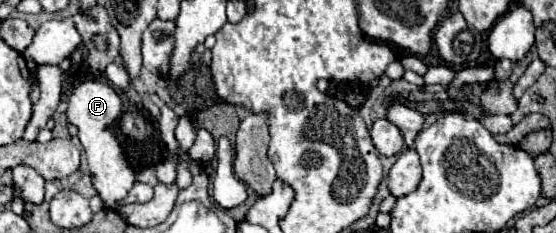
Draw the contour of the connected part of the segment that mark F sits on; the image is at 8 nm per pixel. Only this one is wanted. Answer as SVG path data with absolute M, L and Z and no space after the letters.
M85 81L79 87L75 87L69 97L67 119L79 129L79 141L87 155L87 165L89 165L93 187L97 189L105 209L115 209L115 211L121 207L121 201L127 197L129 189L135 183L135 173L129 167L113 131L109 129L119 115L121 115L121 97L109 83Z

